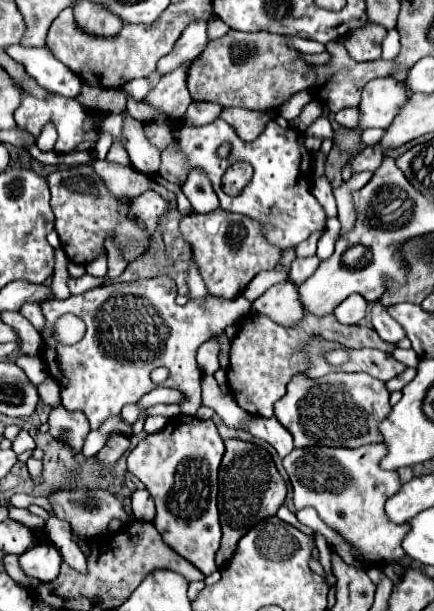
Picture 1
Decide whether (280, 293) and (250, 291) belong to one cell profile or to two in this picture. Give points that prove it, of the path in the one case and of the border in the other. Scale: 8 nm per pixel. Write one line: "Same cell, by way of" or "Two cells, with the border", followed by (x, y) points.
Two cells, with the border (252, 303), (269, 290), (271, 286), (280, 284), (288, 279)

